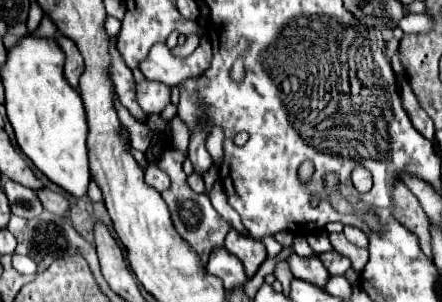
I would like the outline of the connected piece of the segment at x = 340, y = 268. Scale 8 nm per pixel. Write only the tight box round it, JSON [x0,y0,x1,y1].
[319,250,351,276]

